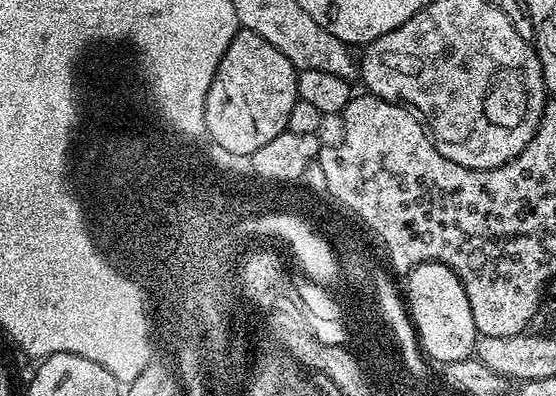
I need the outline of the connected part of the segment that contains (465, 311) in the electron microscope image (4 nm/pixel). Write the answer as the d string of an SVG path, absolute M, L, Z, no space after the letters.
M424 262L410 270L404 282L403 294L407 299L408 314L422 351L433 357L437 364L462 362L470 357L476 351L479 335L459 276L443 264Z

